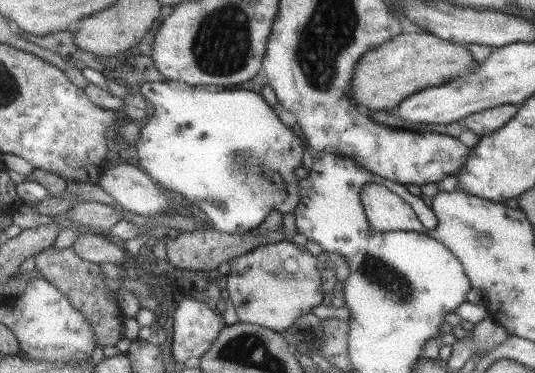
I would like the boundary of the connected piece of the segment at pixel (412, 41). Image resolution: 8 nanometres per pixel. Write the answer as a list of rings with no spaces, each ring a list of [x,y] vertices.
[[[401,31],[392,39],[360,56],[348,83],[349,97],[363,111],[393,109],[410,95],[437,86],[458,76],[465,76],[476,68],[476,61],[468,49],[426,31]]]

